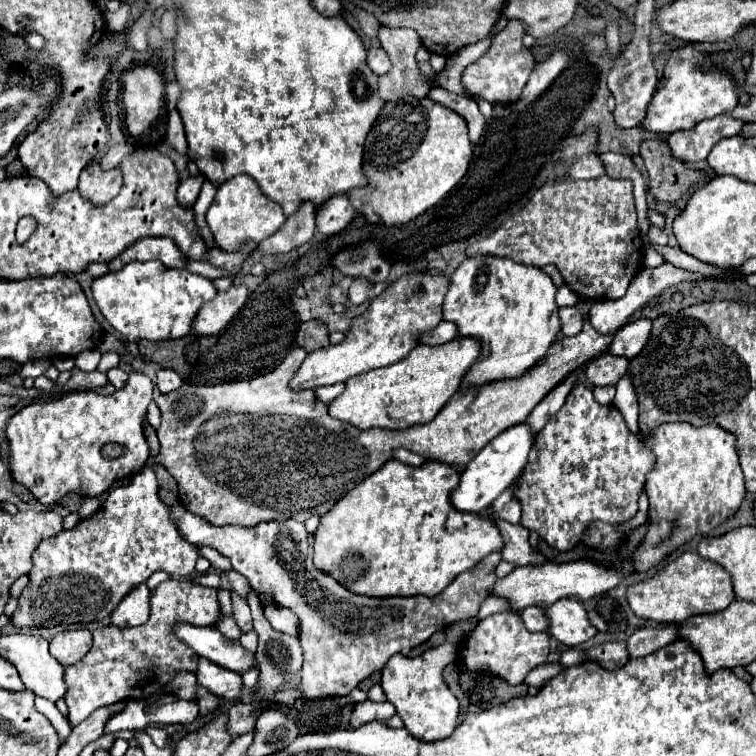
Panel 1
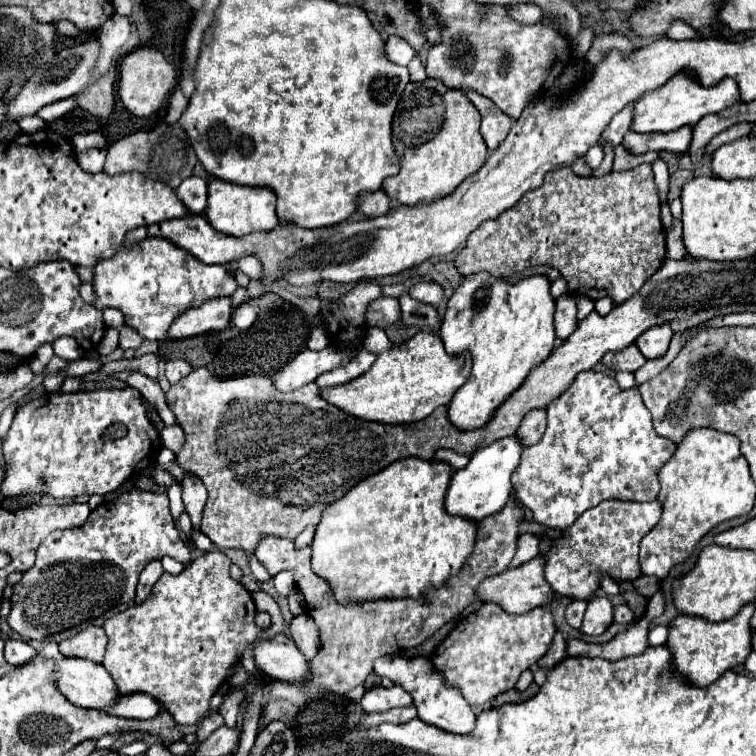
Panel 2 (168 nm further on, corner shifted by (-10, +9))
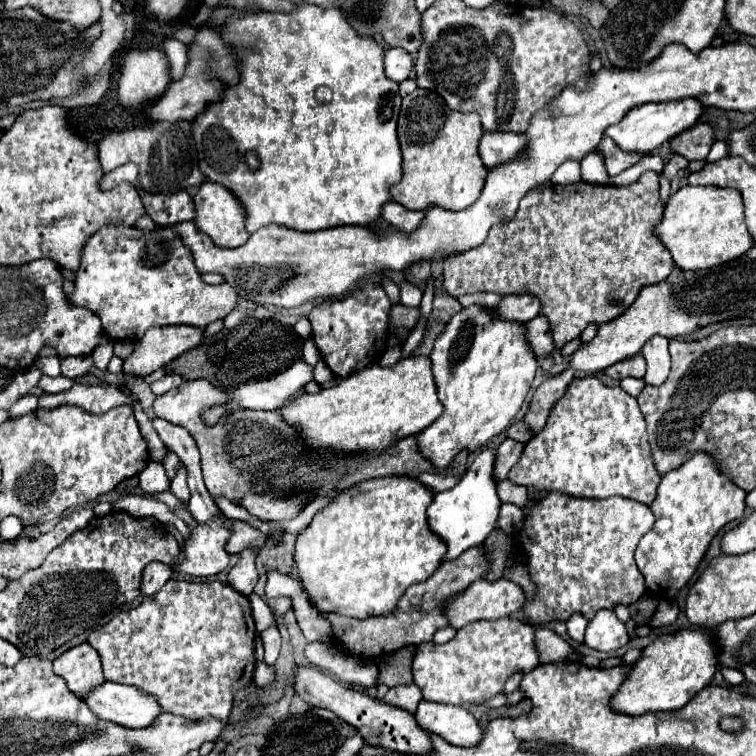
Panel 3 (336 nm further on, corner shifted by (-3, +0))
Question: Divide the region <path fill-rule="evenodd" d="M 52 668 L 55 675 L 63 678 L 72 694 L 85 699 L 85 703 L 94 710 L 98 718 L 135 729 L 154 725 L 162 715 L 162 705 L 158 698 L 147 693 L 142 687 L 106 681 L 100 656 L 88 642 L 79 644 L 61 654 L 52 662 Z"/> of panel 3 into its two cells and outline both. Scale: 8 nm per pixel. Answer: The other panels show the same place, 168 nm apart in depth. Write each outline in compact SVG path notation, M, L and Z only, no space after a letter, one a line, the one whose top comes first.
M88 642L61 654L52 662L52 668L55 675L63 678L68 690L81 699L106 682L100 656Z
M106 681L87 694L85 703L98 718L132 729L148 728L162 715L158 698L131 684Z

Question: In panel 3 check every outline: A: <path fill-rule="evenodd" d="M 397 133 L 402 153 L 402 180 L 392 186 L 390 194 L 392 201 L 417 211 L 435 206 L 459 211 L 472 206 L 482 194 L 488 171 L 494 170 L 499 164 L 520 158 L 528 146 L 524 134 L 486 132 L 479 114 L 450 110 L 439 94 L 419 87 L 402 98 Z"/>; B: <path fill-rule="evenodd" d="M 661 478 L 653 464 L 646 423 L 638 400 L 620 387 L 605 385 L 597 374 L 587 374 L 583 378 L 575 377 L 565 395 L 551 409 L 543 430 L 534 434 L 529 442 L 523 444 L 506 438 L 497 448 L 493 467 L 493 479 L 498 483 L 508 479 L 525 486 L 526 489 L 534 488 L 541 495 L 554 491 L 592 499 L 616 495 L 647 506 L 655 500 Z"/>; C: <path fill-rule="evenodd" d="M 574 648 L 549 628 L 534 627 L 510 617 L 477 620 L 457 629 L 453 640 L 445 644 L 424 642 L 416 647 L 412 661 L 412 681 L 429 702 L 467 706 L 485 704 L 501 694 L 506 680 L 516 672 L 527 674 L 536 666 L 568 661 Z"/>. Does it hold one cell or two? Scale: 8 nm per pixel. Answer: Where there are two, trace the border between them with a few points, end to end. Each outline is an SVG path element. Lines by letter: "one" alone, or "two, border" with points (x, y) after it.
A: two, border (484, 131), (479, 141), (478, 152), (488, 170)
B: two, border (524, 444), (522, 452), (510, 468), (506, 476), (507, 478)
C: two, border (535, 627), (533, 644), (540, 662)

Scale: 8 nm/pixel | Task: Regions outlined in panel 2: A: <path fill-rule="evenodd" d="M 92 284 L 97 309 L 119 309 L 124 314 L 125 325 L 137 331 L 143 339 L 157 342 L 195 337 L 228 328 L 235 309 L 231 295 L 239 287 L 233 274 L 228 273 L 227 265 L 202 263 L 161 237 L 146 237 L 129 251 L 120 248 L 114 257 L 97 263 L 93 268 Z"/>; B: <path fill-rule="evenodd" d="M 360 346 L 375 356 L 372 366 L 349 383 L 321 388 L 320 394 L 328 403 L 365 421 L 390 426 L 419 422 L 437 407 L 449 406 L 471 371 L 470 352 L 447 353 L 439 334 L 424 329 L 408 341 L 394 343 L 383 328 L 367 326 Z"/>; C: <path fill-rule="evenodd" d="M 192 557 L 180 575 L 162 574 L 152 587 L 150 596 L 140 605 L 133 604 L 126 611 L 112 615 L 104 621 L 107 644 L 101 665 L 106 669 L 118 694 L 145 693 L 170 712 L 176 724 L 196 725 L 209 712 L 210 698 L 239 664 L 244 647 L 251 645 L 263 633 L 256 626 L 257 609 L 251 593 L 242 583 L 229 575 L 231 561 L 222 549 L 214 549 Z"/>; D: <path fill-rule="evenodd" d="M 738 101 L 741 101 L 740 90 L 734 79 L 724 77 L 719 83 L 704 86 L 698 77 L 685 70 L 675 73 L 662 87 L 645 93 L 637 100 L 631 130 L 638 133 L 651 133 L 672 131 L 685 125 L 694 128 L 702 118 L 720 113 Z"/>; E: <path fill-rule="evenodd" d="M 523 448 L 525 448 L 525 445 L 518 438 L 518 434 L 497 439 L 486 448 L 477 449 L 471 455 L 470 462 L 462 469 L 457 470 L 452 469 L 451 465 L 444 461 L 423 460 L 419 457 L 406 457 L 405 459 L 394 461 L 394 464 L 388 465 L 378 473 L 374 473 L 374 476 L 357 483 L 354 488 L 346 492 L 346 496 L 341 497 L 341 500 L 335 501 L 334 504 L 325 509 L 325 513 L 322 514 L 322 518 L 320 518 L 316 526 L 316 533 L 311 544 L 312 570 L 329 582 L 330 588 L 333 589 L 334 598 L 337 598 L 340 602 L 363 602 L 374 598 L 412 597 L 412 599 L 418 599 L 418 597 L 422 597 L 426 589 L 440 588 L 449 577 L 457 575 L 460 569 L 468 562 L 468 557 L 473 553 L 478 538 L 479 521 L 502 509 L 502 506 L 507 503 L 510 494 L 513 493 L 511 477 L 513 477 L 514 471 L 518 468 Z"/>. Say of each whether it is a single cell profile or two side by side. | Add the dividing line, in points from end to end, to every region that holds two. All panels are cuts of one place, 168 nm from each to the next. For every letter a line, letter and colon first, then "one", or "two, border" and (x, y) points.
A: two, border (230, 296), (213, 296), (198, 306), (188, 308), (169, 327), (166, 333), (167, 339)
B: one
C: one
D: one
E: two, border (455, 470), (451, 474), (443, 506), (451, 513), (465, 516), (478, 523)

